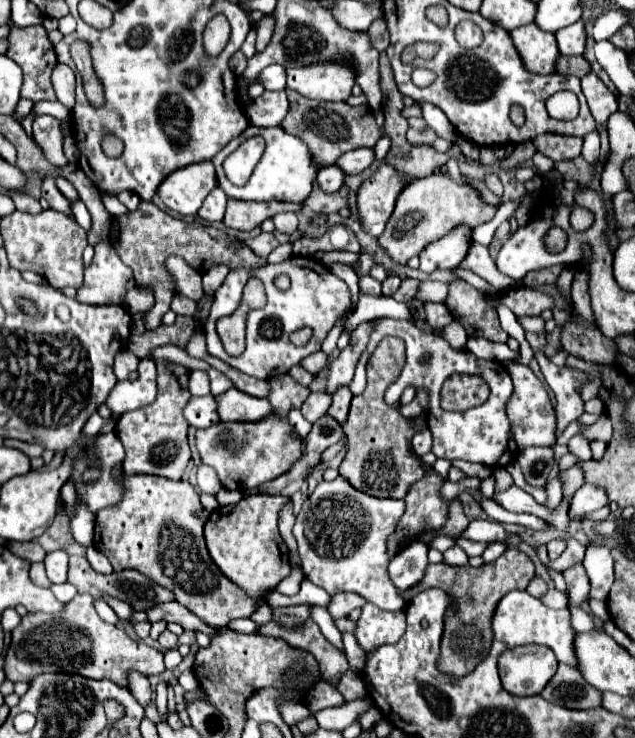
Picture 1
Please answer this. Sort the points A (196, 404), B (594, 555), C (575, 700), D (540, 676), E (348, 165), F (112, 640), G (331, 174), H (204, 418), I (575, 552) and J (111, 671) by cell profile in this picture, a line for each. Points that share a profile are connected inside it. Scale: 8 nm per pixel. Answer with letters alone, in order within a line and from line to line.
A H
B
C
D
E
F J
G
I

